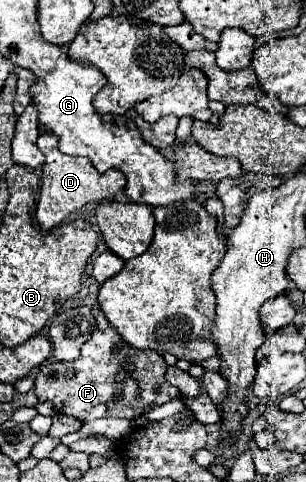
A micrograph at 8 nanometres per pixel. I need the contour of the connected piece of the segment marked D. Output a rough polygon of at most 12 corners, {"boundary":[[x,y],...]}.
{"boundary":[[52,133],[44,153],[36,219],[44,231],[86,203],[126,187],[120,169],[98,173],[90,159],[58,151]]}

